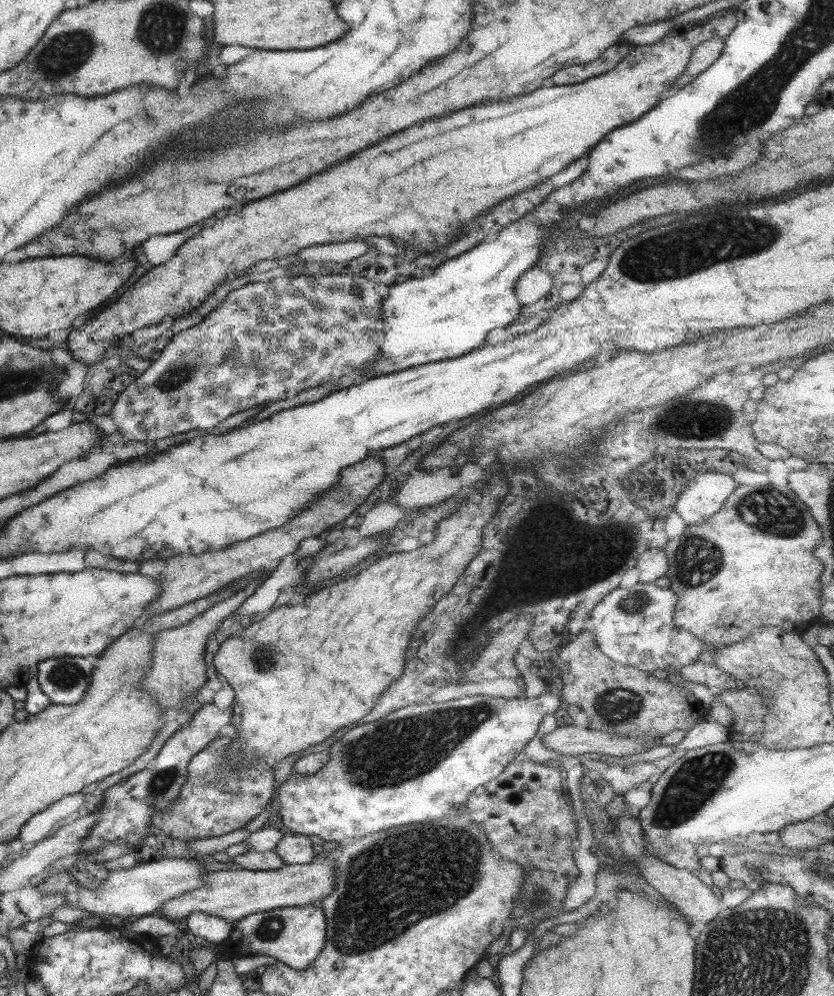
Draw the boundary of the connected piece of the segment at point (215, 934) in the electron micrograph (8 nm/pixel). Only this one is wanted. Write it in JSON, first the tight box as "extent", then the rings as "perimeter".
{"extent":[185,912,232,945],"perimeter":[[[191,912],[186,916],[185,924],[191,934],[204,938],[214,945],[224,942],[232,932],[232,925],[227,921],[203,912]]]}

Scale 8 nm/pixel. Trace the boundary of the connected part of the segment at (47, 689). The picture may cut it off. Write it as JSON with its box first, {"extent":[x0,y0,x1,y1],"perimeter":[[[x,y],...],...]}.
{"extent":[36,656,93,704],"perimeter":[[[53,656],[37,664],[36,680],[50,704],[77,704],[91,680],[93,658]]]}

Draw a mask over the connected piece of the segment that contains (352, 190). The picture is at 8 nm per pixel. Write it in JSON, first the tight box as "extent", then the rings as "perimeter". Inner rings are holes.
{"extent":[66,9,735,367],"perimeter":[[[722,9],[697,24],[674,26],[653,44],[633,45],[609,72],[579,84],[540,86],[533,92],[515,95],[504,101],[483,101],[457,109],[449,116],[415,124],[371,148],[353,154],[339,164],[333,164],[329,170],[307,178],[289,192],[283,190],[257,202],[249,202],[237,214],[229,214],[214,222],[211,228],[203,228],[199,234],[185,240],[165,264],[145,272],[135,281],[133,288],[123,292],[117,301],[98,312],[95,319],[73,328],[66,339],[66,351],[87,367],[100,362],[105,349],[117,345],[118,341],[124,342],[124,335],[131,335],[144,326],[158,324],[167,315],[175,318],[193,311],[213,293],[219,283],[253,270],[255,262],[277,260],[313,244],[365,240],[367,236],[393,236],[403,240],[407,246],[423,250],[441,248],[453,238],[461,224],[469,222],[479,212],[491,208],[507,196],[539,184],[543,178],[547,180],[573,160],[587,154],[605,134],[637,120],[652,109],[662,96],[671,92],[673,83],[685,70],[693,48],[705,40],[724,39],[735,23],[735,14]]]}

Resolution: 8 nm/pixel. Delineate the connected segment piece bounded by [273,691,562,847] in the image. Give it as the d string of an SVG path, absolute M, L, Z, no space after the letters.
M542 692L536 698L527 698L525 696L512 697L505 699L502 697L491 696L468 696L467 698L454 699L439 703L428 703L416 705L415 703L404 706L400 709L395 709L389 714L372 720L371 722L360 724L355 728L350 729L343 734L337 741L329 746L327 754L329 761L311 776L301 776L298 772L293 772L287 777L287 782L279 785L277 795L273 796L273 803L275 805L274 813L281 815L281 820L278 825L285 831L293 835L315 835L321 838L325 843L335 842L339 843L340 847L354 843L355 840L362 838L365 834L377 832L377 830L385 830L385 828L395 828L395 826L405 826L405 824L415 824L415 822L427 822L427 820L435 820L439 818L439 814L451 814L453 810L457 810L458 806L464 804L469 793L477 787L480 787L485 782L497 777L503 769L513 759L521 757L522 748L535 736L537 732L537 724L545 716L545 714L552 714L557 710L561 704L562 698L553 693Z

